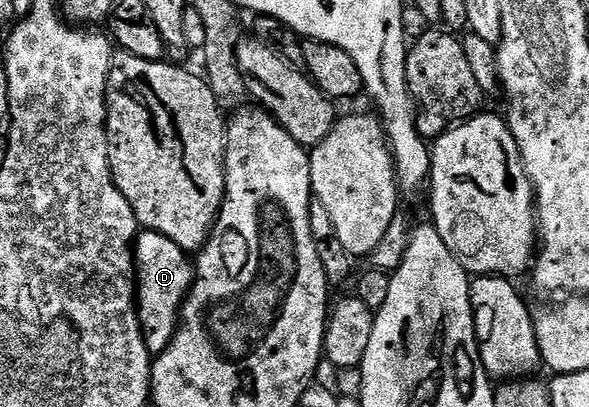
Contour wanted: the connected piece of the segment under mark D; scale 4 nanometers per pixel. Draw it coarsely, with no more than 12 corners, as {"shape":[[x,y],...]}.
{"shape":[[134,241],[136,313],[148,355],[170,346],[192,289],[189,253]]}

